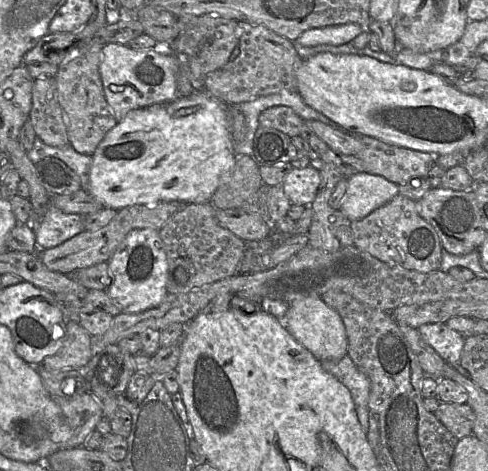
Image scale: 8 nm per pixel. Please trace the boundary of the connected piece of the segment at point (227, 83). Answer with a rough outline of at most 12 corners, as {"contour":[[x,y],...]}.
{"contour":[[238,21],[239,56],[204,91],[240,104],[296,91],[294,42]]}

